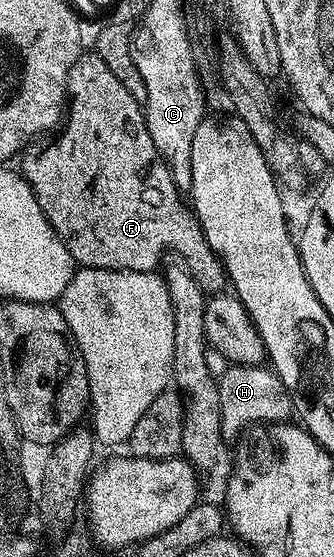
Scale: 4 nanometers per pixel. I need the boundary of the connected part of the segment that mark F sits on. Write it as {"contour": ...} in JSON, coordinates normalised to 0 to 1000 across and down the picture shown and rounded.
{"contour":[[[278,92],[240,93],[201,131],[201,172],[207,187],[195,196],[189,241],[120,275],[72,273],[63,309],[93,330],[135,393],[195,436],[228,478],[449,490],[479,481],[476,467],[497,454],[524,452],[536,460],[527,463],[590,501],[611,528],[665,528],[683,510],[665,467],[626,443],[608,409],[584,390],[584,377],[524,334],[509,300],[461,262],[437,228],[431,190],[416,189],[386,163],[374,163],[362,142],[350,142],[350,135],[326,127],[314,106]]]}

